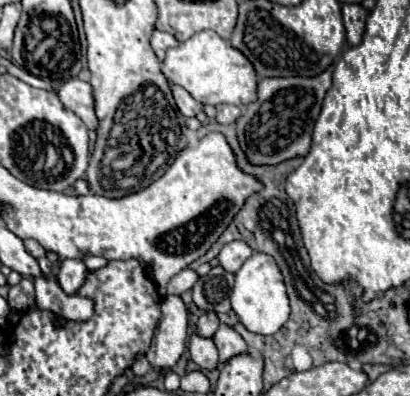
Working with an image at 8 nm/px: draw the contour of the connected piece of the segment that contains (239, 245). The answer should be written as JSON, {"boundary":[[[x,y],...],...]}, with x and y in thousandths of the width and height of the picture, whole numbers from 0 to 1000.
{"boundary":[[[566,609],[566,614],[541,624],[541,634],[532,644],[532,659],[537,659],[537,674],[546,684],[576,689],[610,644],[615,644],[615,629],[595,609]]]}

